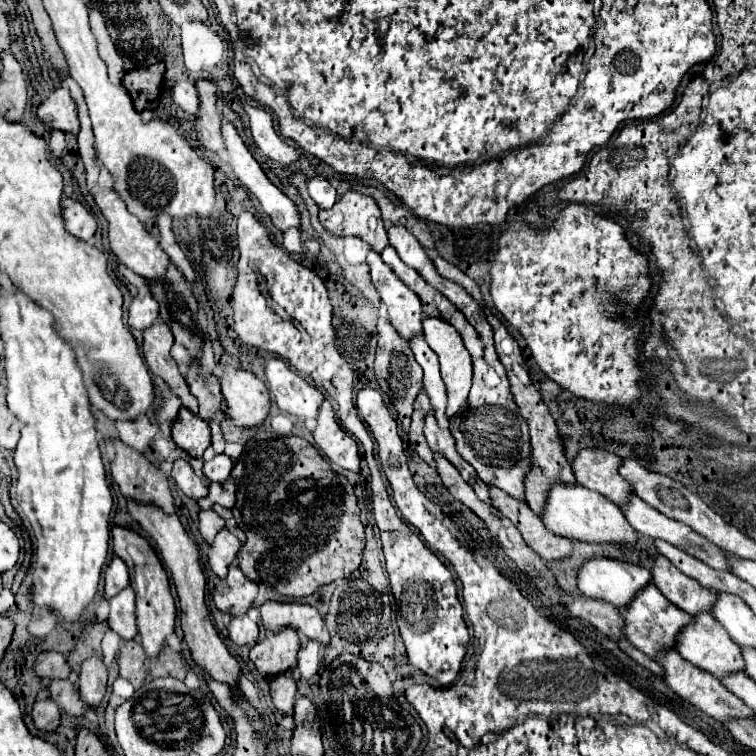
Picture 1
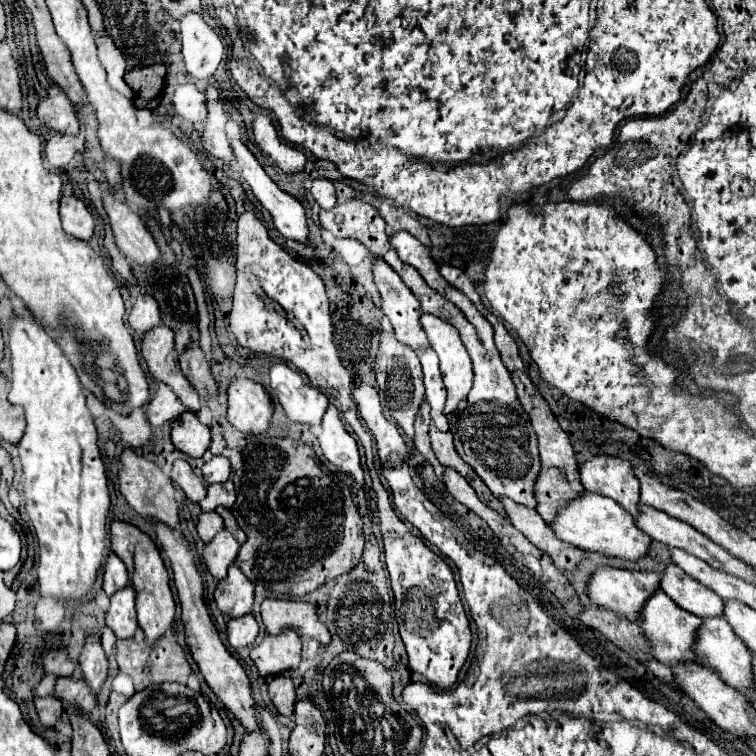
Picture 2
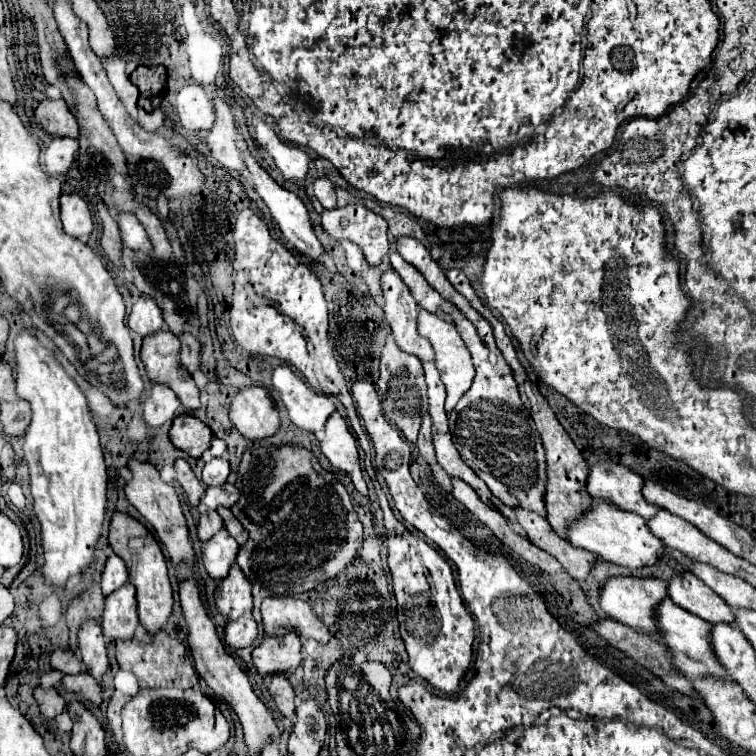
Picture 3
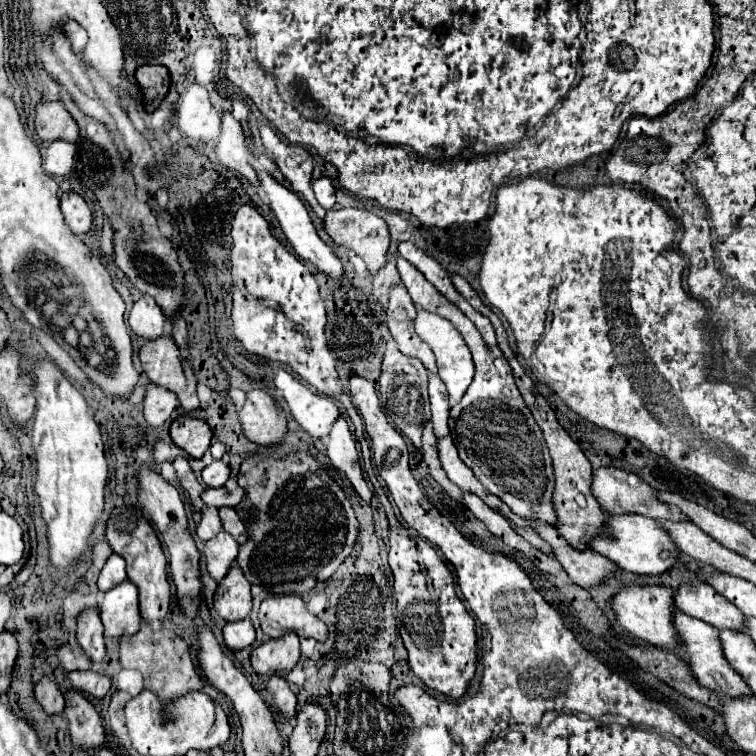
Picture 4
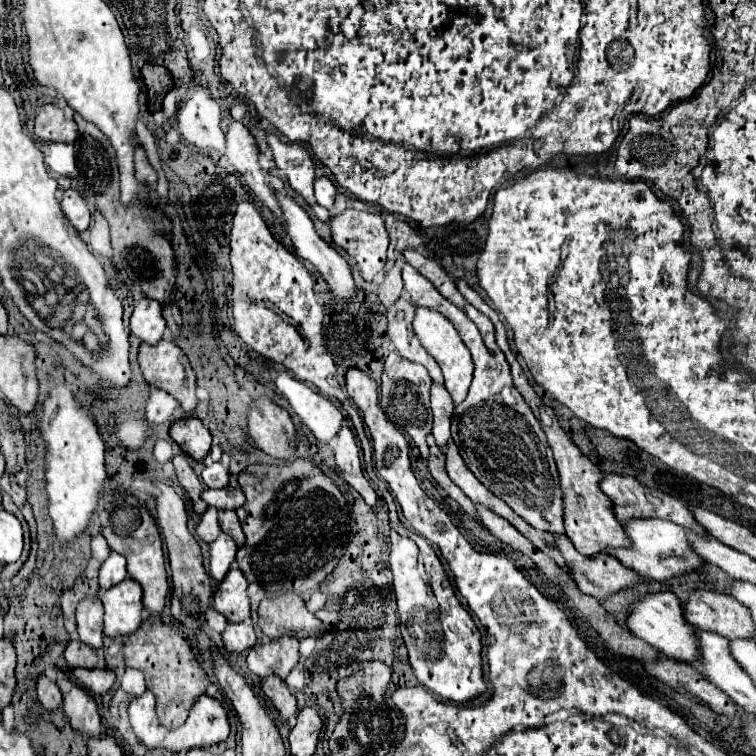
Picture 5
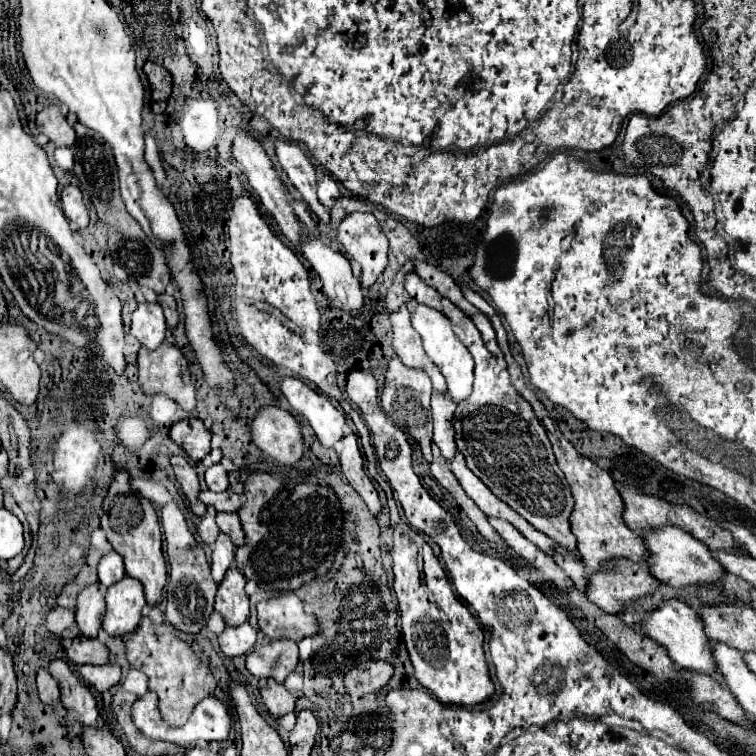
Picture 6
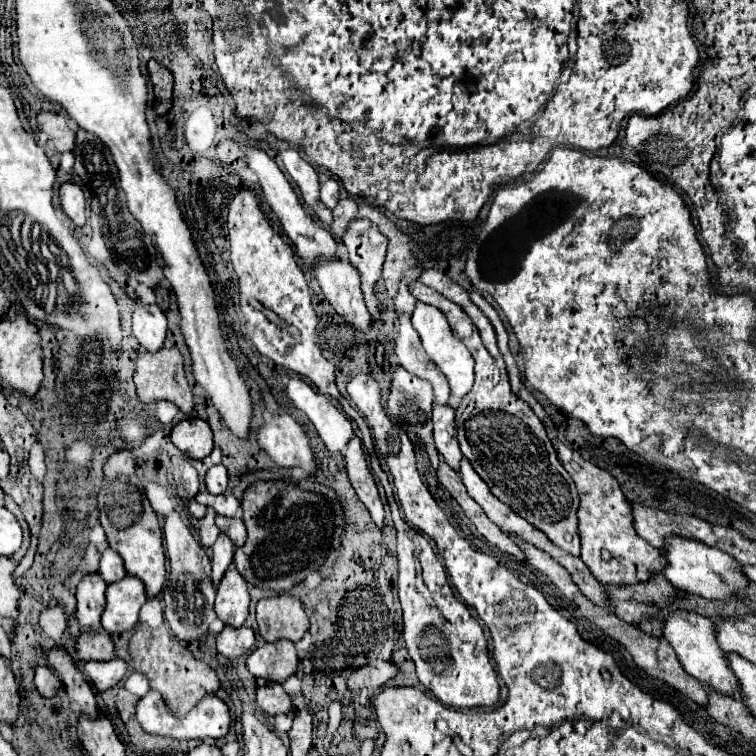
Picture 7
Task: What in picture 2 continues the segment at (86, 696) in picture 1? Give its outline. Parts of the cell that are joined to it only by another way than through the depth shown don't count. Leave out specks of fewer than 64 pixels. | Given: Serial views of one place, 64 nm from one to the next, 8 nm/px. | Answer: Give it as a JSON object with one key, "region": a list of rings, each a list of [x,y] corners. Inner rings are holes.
{"region":[[[98,636],[86,638],[86,644],[82,648],[78,664],[82,670],[82,678],[90,684],[90,688],[94,692],[98,692],[108,676],[108,660],[106,660],[106,654],[102,650]]]}

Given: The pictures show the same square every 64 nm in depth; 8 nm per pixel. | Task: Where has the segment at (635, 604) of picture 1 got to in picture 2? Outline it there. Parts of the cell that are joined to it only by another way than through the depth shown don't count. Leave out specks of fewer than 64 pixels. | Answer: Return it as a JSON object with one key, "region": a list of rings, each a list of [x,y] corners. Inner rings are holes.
{"region":[[[658,590],[642,610],[640,628],[644,630],[644,636],[650,640],[652,656],[656,656],[658,662],[672,666],[682,662],[696,662],[696,656],[692,656],[692,644],[696,644],[696,628],[700,628],[702,618],[682,610],[678,604],[674,604],[662,590]]]}

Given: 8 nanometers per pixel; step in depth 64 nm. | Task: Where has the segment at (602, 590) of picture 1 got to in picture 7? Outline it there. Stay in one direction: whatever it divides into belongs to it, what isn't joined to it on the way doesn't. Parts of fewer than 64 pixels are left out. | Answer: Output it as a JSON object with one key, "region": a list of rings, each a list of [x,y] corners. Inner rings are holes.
{"region":[[[676,610],[672,612],[664,622],[664,638],[670,642],[670,646],[676,650],[680,664],[684,670],[704,682],[706,686],[714,688],[720,694],[728,694],[732,698],[740,696],[740,686],[736,676],[732,676],[732,670],[728,668],[728,662],[724,660],[724,650],[716,642],[716,624],[710,618],[698,616],[694,612]]]}

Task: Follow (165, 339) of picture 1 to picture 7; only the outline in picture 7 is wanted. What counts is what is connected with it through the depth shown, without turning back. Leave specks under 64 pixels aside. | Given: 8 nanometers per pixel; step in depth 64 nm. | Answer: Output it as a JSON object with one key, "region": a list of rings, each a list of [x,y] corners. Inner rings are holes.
{"region":[[[162,348],[156,354],[140,352],[140,356],[136,360],[136,370],[134,370],[134,384],[136,384],[138,400],[144,404],[168,400],[168,402],[176,404],[184,414],[190,414],[194,408],[192,390],[186,382],[186,374],[184,374],[184,360],[176,348]]]}

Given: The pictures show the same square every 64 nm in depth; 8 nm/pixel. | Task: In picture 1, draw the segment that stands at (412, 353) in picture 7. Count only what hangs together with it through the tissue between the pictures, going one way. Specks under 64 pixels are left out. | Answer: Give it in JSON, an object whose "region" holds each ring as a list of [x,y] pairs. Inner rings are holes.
{"region":[[[368,254],[368,266],[372,272],[372,282],[388,308],[388,316],[396,332],[404,340],[422,334],[422,304],[420,298],[380,260],[380,254]]]}

